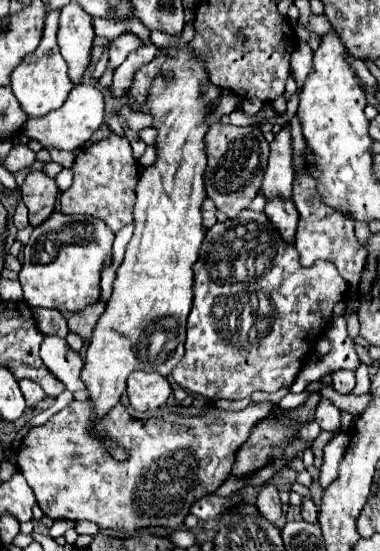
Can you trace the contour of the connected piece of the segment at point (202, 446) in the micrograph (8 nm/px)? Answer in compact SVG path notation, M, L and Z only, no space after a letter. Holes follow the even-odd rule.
M74 400L70 406L56 412L46 424L30 428L30 432L22 438L16 452L16 468L34 490L40 510L52 520L90 520L104 530L138 530L148 526L168 526L176 530L188 516L192 502L200 500L206 494L212 494L230 476L238 448L248 440L252 428L272 414L274 404L252 402L244 410L218 410L210 406L200 416L166 412L163 418L158 416L140 420L132 418L126 406L118 402L108 414L100 418L100 422L94 422L92 410L94 404L90 400ZM88 426L94 426L96 432L110 438L116 446L122 446L128 452L128 458L124 462L112 458L104 442L100 442L100 438L92 434Z

